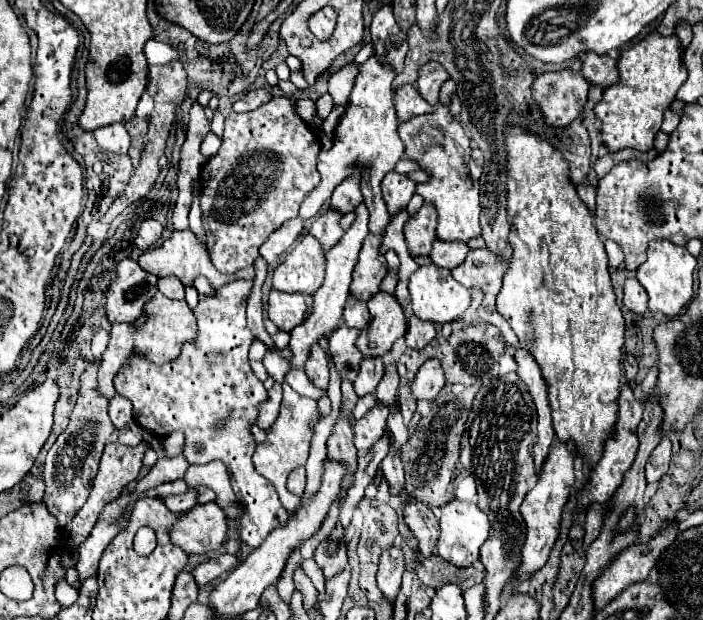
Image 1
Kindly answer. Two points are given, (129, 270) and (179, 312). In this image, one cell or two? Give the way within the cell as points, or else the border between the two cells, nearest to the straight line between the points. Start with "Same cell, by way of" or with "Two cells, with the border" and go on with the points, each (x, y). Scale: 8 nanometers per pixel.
Two cells, with the border (143, 311), (144, 306), (156, 295), (156, 292), (159, 291)

